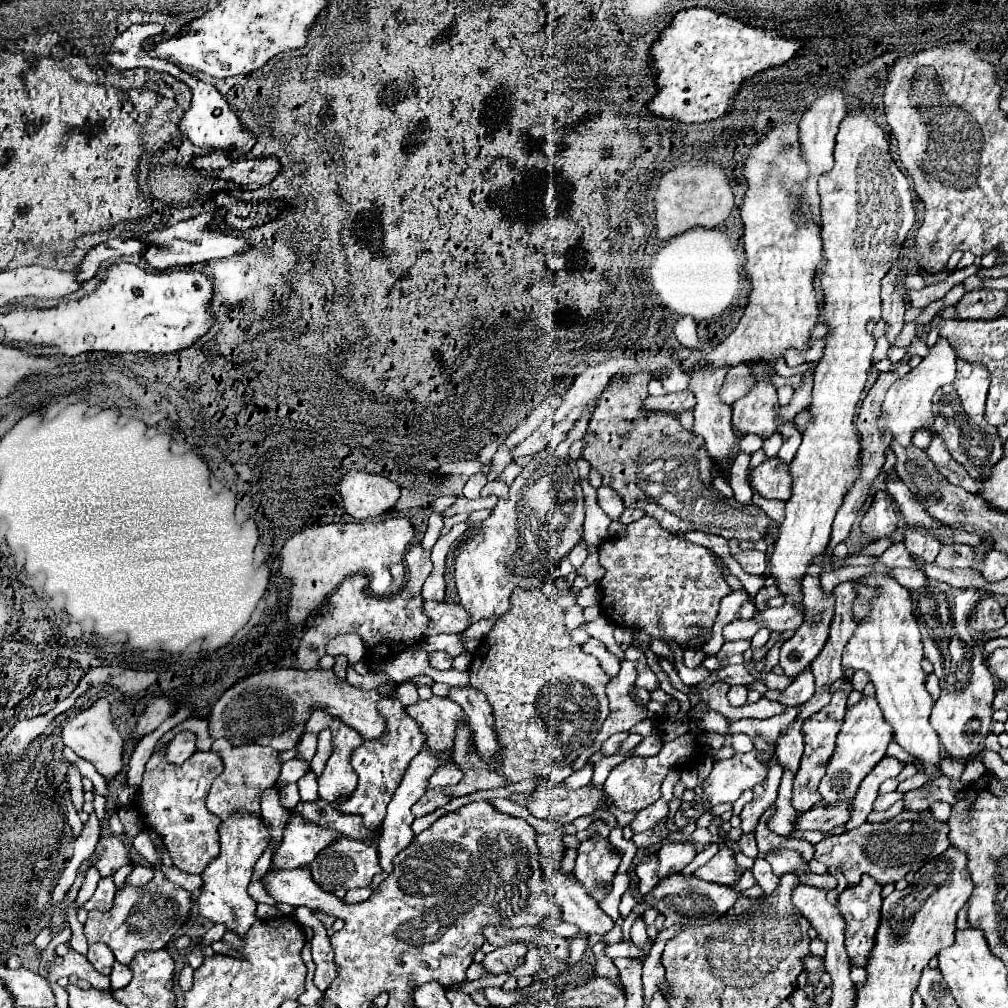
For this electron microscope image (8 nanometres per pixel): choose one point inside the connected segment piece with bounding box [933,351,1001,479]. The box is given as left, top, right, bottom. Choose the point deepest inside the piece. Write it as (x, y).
(958, 408)

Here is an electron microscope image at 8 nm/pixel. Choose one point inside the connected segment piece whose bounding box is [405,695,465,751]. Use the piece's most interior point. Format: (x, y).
(437, 716)

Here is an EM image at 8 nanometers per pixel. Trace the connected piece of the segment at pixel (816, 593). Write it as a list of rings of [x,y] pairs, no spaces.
[[[813,565],[813,573],[805,577],[805,605],[809,605],[809,613],[805,615],[803,625],[795,631],[795,635],[781,645],[781,661],[779,665],[783,667],[785,675],[797,675],[805,665],[811,665],[811,661],[817,657],[821,647],[827,641],[827,631],[829,631],[829,621],[833,617],[833,597],[827,597],[819,585],[819,573],[827,571],[831,567],[817,567]]]

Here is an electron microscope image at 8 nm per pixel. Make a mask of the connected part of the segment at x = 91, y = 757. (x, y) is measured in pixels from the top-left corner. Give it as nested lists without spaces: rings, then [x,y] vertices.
[[[97,699],[91,707],[79,711],[75,717],[71,717],[63,725],[59,737],[61,737],[63,745],[71,747],[81,759],[91,761],[107,781],[115,779],[121,773],[121,769],[123,769],[123,739],[113,725],[111,707],[109,707],[107,699]]]

